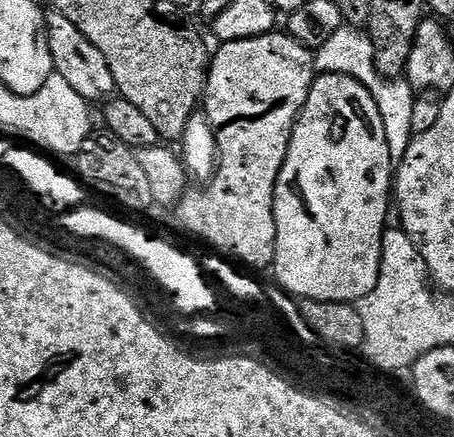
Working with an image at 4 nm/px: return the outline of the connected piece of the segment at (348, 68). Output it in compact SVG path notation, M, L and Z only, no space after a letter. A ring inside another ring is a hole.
M345 25L338 29L338 33L314 51L314 67L320 75L348 75L358 81L374 97L378 105L378 113L382 113L382 121L386 129L386 145L390 145L390 157L399 161L406 157L406 149L414 138L410 129L410 121L414 118L414 105L418 98L407 79L386 79L378 73L374 61L374 45L370 37L359 26Z

